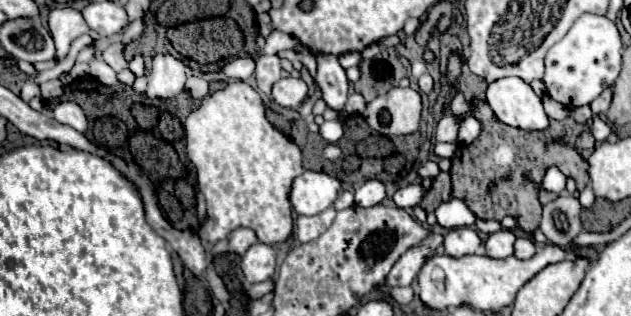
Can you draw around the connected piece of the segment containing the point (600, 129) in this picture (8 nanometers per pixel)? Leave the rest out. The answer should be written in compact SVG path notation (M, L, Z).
M593 116L593 122L591 122L591 134L595 136L597 142L605 142L605 140L609 138L609 134L611 134L611 128L609 128L609 124L607 124L603 118Z

